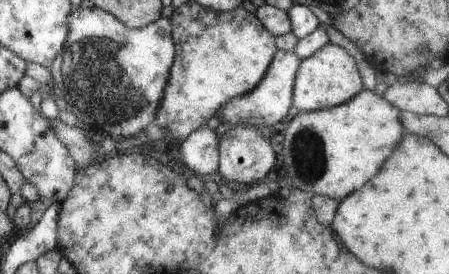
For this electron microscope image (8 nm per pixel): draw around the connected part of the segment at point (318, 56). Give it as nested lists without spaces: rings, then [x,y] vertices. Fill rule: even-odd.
[[[333,42],[325,44],[311,56],[301,60],[297,76],[294,78],[292,90],[293,100],[290,102],[299,112],[329,109],[332,106],[349,101],[361,92],[361,74],[354,58],[343,47]]]

